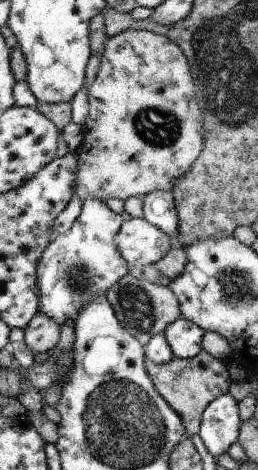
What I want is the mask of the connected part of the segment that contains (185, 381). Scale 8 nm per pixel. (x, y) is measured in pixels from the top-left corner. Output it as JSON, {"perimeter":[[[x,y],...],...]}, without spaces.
{"perimeter":[[[203,349],[192,358],[174,357],[167,363],[147,361],[147,370],[157,391],[181,415],[189,438],[200,433],[204,411],[208,409],[209,403],[219,395],[225,395],[233,381],[229,377],[228,365]]]}

